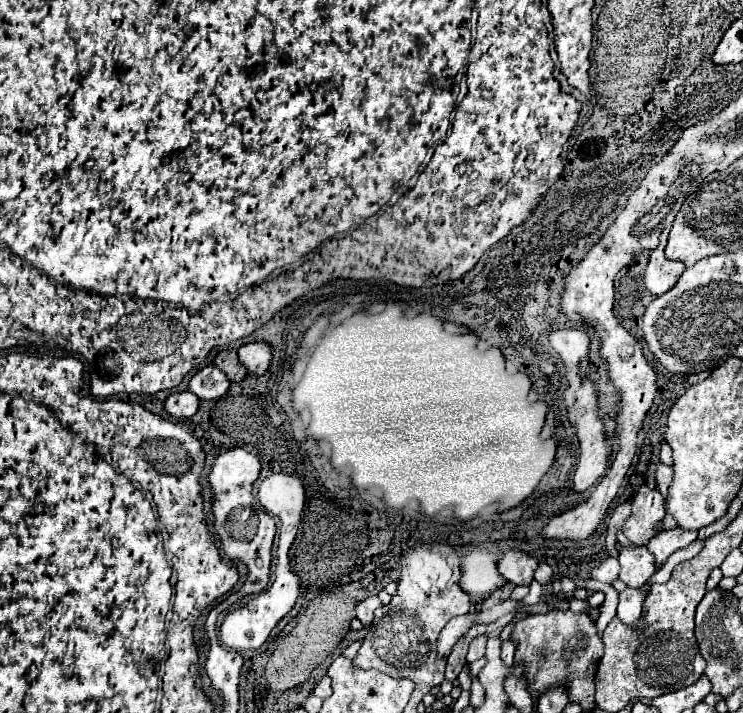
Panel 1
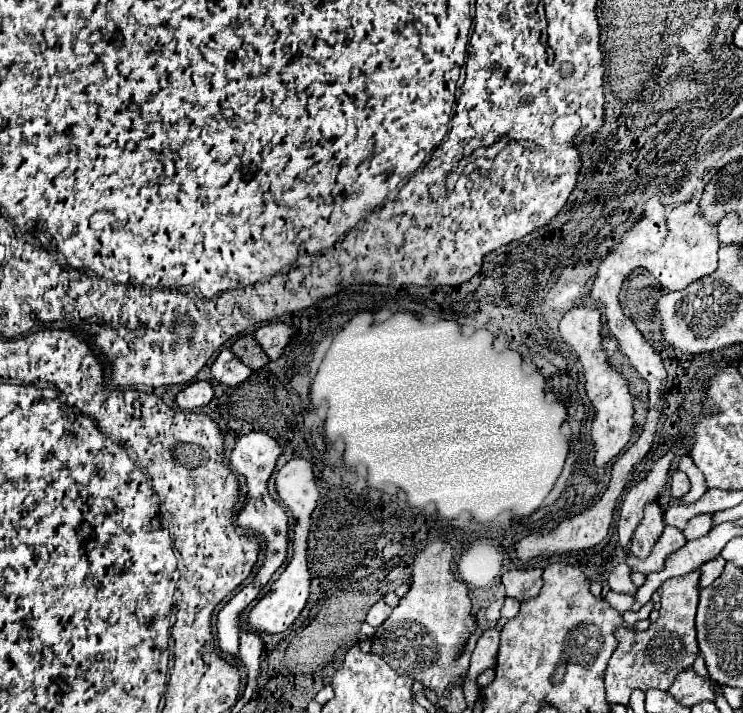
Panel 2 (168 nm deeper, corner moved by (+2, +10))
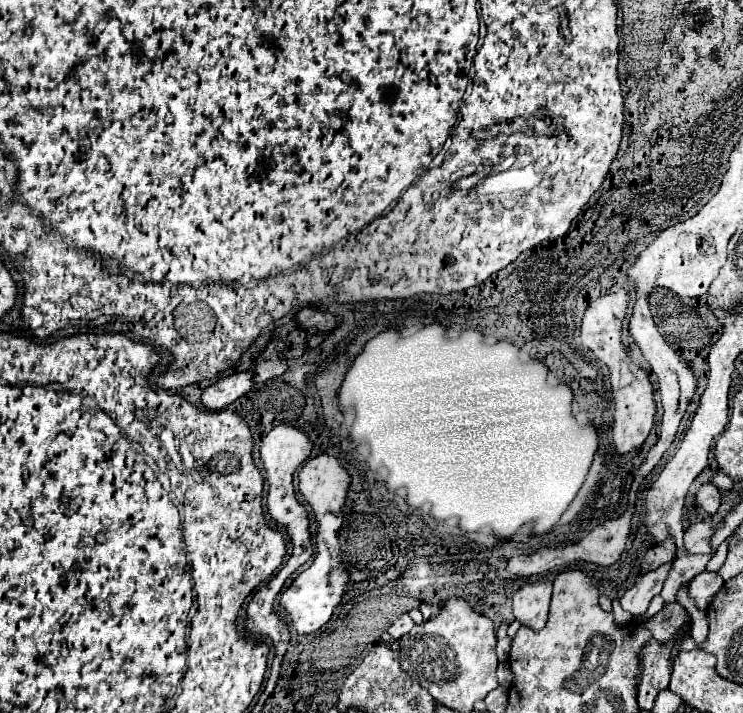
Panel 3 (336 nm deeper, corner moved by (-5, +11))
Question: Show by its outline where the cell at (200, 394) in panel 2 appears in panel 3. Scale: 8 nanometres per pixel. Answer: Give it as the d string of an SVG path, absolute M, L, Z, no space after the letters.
M251 371L233 373L213 385L209 385L207 389L203 389L203 405L207 409L219 411L219 409L225 409L227 405L231 405L235 399L249 393L251 389L253 389L253 373Z

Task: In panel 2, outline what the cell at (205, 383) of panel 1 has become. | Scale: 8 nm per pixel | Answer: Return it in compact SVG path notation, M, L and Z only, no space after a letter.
M224 348L210 366L210 376L224 386L236 386L252 374L252 368L244 366L228 348Z

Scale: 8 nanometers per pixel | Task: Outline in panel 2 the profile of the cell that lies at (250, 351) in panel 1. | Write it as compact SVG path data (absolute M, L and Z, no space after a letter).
M274 322L274 324L260 326L254 332L254 338L260 342L260 346L268 354L268 358L276 360L276 358L280 358L284 346L288 344L292 334L294 334L294 330L290 326L286 326L282 322Z

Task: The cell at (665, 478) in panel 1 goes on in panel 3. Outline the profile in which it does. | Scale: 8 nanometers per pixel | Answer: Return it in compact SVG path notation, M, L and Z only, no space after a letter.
M703 485L697 493L697 503L707 513L715 515L719 511L719 505L721 505L721 491L715 485Z

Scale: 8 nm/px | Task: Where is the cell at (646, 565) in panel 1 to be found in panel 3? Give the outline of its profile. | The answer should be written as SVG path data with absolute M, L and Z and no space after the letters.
M695 523L685 531L685 549L687 553L707 553L715 555L711 549L711 537L715 529L711 523Z

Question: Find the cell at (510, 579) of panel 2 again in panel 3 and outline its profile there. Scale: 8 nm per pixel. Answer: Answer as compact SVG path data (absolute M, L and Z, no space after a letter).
M531 583L513 595L513 615L523 627L543 629L549 615L551 583Z

